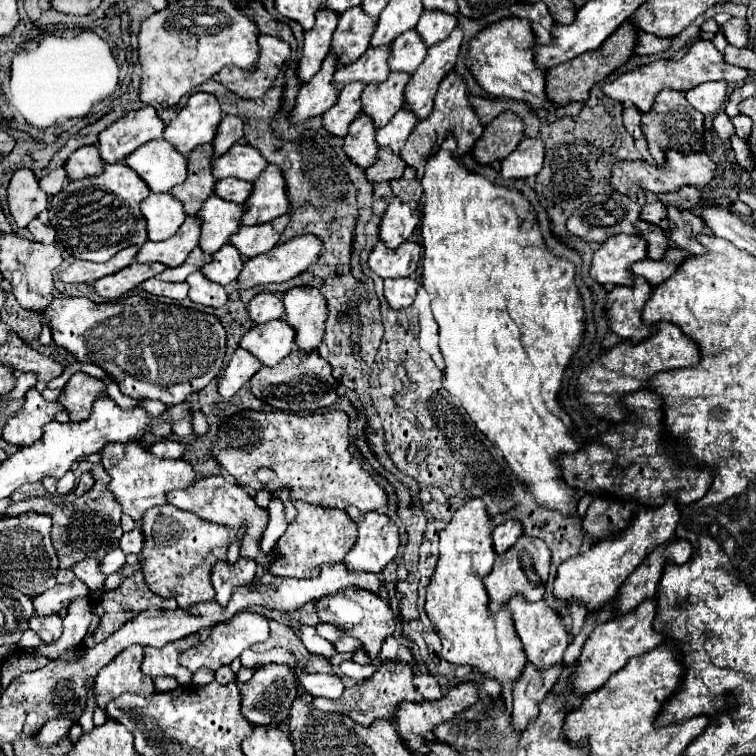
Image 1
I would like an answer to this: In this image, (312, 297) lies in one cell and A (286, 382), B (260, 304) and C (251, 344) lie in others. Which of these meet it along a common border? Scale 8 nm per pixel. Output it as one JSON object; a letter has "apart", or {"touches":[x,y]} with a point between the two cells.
{"A":{"touches":[306,352]},"B":{"touches":[284,308]},"C":{"touches":[294,331]}}

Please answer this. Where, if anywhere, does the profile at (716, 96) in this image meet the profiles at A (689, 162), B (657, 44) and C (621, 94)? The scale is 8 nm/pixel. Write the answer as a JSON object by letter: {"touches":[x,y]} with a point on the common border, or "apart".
{"A":"apart","B":"apart","C":{"touches":[706,82]}}

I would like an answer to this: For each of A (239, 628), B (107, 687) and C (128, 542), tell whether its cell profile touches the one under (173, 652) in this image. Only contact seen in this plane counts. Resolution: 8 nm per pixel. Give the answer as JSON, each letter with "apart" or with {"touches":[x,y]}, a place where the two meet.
{"A":{"touches":[183,652]},"B":{"touches":[140,666]},"C":"apart"}

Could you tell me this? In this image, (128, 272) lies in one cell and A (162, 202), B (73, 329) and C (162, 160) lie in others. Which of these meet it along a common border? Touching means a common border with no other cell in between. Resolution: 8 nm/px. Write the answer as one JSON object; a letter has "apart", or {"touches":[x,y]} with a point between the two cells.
{"A":"apart","B":{"touches":[116,299]},"C":"apart"}

